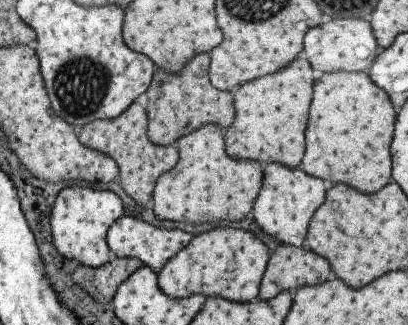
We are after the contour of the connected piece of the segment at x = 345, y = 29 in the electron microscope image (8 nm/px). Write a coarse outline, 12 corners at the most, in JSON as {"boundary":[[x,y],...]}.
{"boundary":[[324,16],[305,33],[313,70],[367,74],[379,53],[368,20]]}

